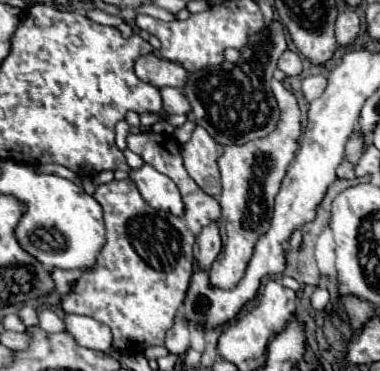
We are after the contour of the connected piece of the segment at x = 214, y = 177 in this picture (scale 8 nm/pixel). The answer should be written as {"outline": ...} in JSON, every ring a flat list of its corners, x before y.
{"outline":[[201,125,195,127,191,139,183,143,183,151,181,151,187,173,195,179,195,183,203,191,207,191,213,197,219,197,221,193,219,167,217,167,217,159,221,151,223,151,221,145]]}

